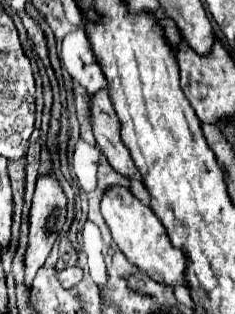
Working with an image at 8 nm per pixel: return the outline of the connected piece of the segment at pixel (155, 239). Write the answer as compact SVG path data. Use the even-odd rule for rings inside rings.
M115 185L103 193L101 215L111 229L113 241L119 245L119 249L125 253L125 257L133 265L137 265L145 275L149 275L151 279L155 279L163 285L171 285L171 287L187 285L185 277L183 277L183 271L185 271L183 253L171 245L167 231L161 225L161 221L157 219L157 215L153 213L153 209L149 205L143 205L127 187Z

